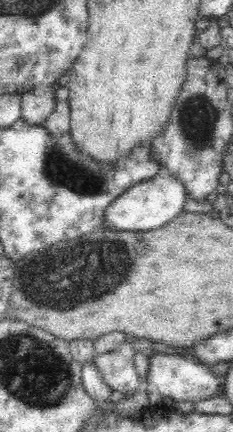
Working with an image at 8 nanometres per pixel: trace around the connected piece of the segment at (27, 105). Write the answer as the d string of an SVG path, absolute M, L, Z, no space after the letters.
M53 85L37 86L21 95L21 118L31 125L43 124L56 105L56 92L53 92L53 88Z

